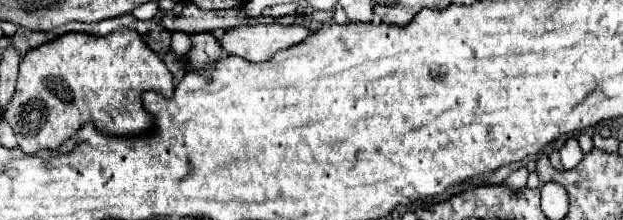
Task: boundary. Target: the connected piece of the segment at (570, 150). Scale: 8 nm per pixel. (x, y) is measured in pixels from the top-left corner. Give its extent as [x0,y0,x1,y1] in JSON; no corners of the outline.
[559,139,583,169]

